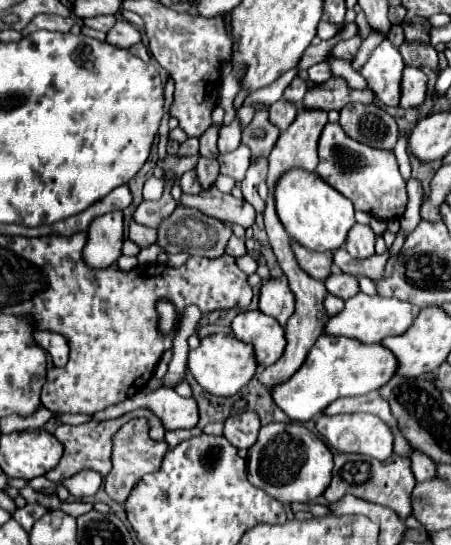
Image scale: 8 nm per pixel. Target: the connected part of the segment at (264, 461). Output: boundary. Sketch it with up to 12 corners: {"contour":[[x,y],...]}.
{"contour":[[270,423],[248,481],[280,503],[312,503],[332,475],[326,443]]}

